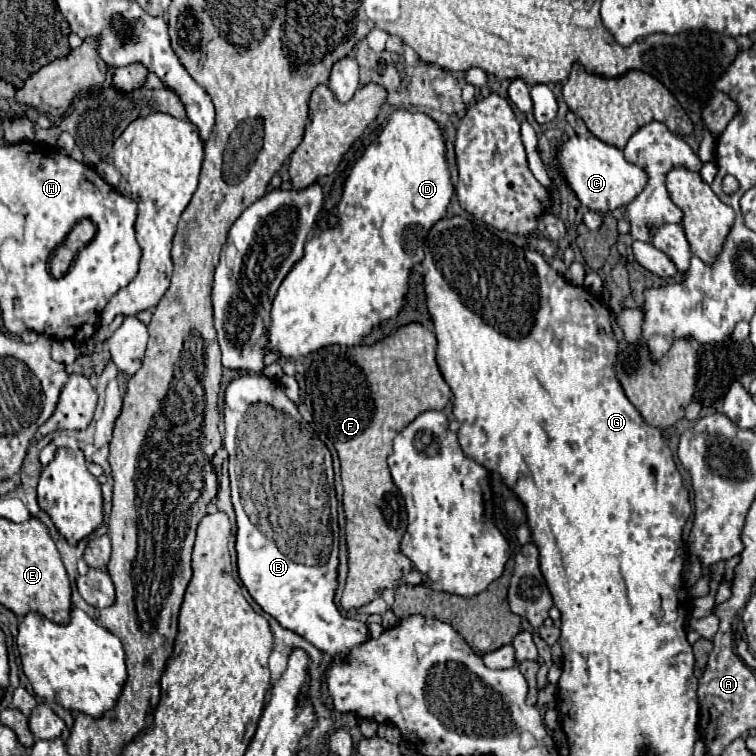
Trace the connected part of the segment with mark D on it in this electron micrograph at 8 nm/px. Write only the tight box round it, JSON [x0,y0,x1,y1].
[269,109,453,359]

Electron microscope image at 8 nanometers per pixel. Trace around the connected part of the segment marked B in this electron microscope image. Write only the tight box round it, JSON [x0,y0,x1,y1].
[223,375,369,657]

